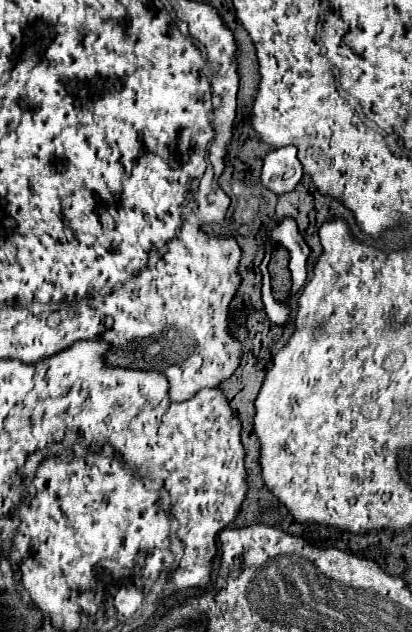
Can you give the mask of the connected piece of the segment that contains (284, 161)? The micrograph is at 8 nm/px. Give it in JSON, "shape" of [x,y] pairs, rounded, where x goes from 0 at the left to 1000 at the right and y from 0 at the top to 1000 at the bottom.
{"shape":[[[680,233],[655,239],[641,252],[631,290],[670,309],[709,302],[733,280],[733,261],[718,242],[718,233]]]}

